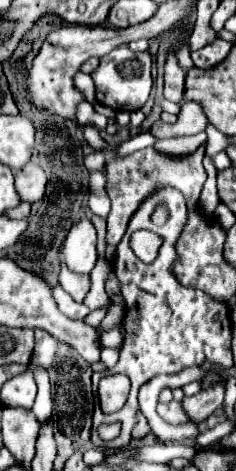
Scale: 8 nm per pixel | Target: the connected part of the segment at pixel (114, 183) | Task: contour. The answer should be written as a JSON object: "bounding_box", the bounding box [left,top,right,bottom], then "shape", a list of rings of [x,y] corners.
{"bounding_box":[106,149,206,247],"shape":[[[146,149],[146,151],[136,151],[128,157],[118,157],[118,159],[110,159],[106,163],[106,191],[112,199],[112,209],[108,213],[108,233],[106,233],[106,245],[116,247],[128,227],[128,221],[132,217],[132,213],[138,209],[138,205],[152,195],[152,191],[156,191],[162,185],[170,185],[176,187],[178,191],[184,193],[188,205],[196,203],[196,199],[200,197],[202,185],[206,181],[206,171],[202,167],[202,155],[204,151],[198,149],[194,155],[186,157],[186,159],[178,159],[178,157],[166,157],[156,153],[154,149]]]}

